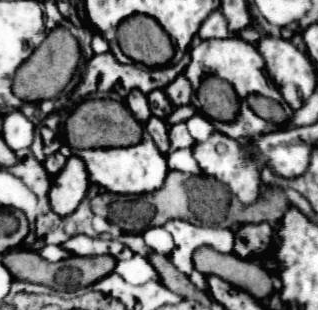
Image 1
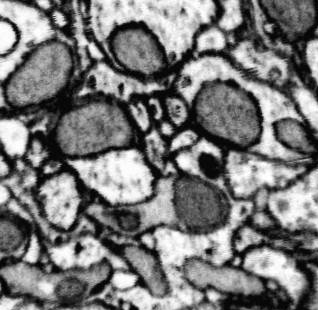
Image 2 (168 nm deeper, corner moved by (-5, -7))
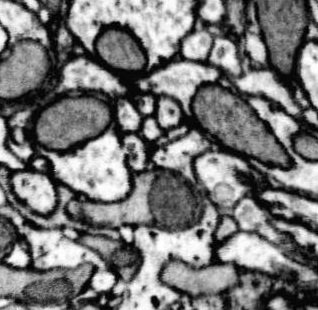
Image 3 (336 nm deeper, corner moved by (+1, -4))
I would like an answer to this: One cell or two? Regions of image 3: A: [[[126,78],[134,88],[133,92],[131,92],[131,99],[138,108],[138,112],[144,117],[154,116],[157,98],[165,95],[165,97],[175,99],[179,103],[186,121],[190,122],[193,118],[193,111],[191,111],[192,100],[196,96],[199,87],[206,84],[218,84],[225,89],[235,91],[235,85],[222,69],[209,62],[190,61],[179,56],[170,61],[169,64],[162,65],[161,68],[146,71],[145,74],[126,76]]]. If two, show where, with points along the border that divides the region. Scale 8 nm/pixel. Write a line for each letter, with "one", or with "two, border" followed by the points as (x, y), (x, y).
A: two, border (134, 89), (141, 92), (150, 92), (156, 98)

